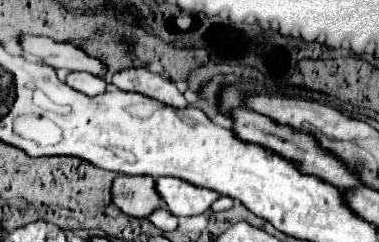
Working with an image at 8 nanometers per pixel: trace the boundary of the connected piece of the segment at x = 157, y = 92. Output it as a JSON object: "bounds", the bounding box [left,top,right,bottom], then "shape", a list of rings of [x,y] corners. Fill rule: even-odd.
{"bounds":[112,67,188,109],"shape":[[[146,67],[124,69],[112,77],[112,83],[122,91],[134,91],[134,93],[142,93],[146,97],[158,99],[168,107],[178,107],[178,109],[188,107],[184,95],[180,93],[180,89],[174,85],[172,79],[160,73],[148,71]]]}

